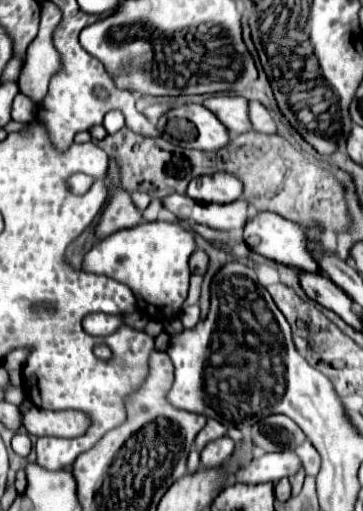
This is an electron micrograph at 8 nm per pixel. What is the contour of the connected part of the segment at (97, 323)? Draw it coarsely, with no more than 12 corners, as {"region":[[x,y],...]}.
{"region":[[92,313],[84,319],[86,331],[98,337],[114,333],[122,315]]}

